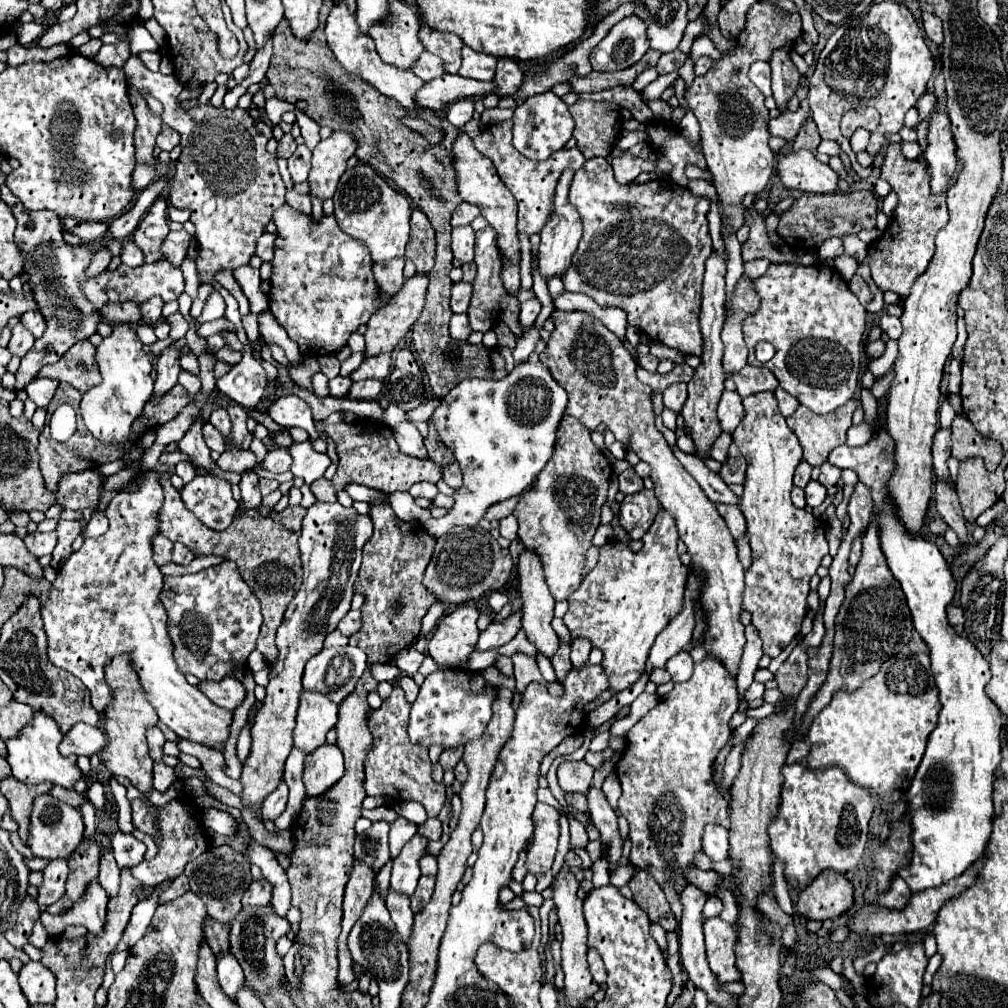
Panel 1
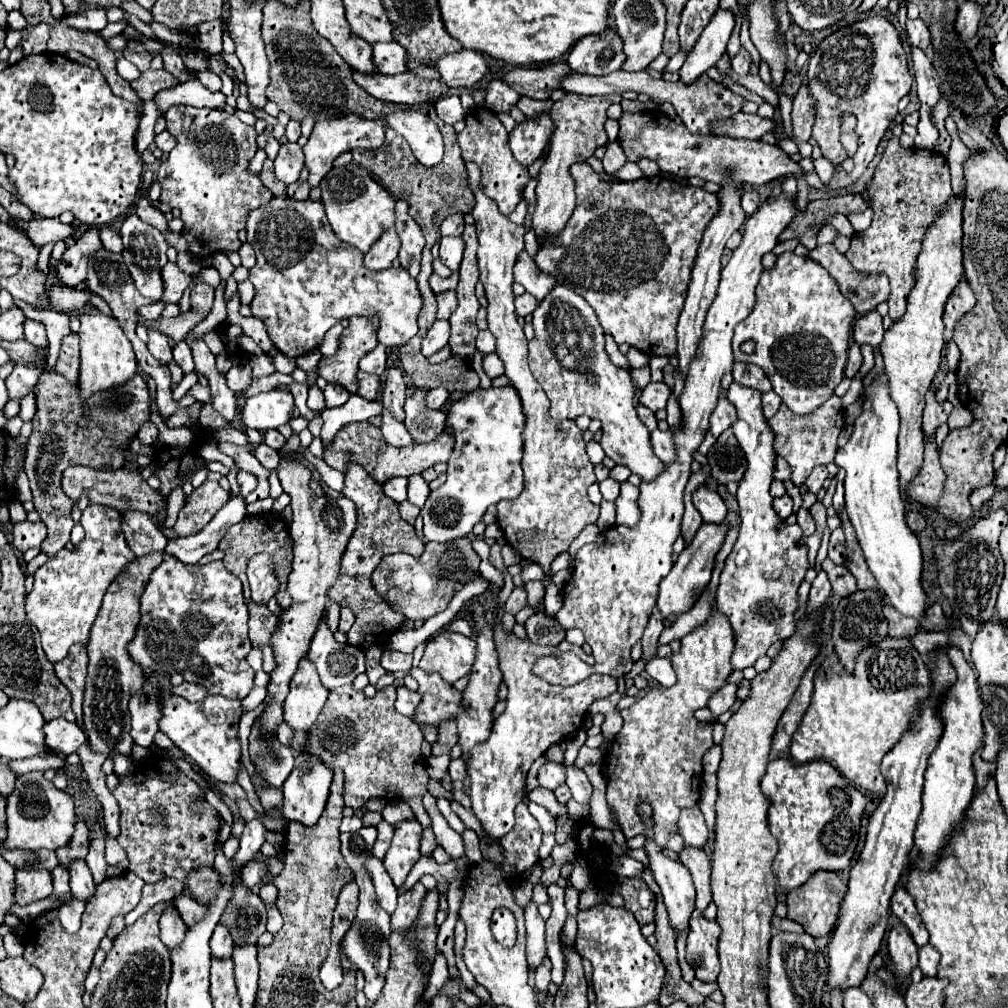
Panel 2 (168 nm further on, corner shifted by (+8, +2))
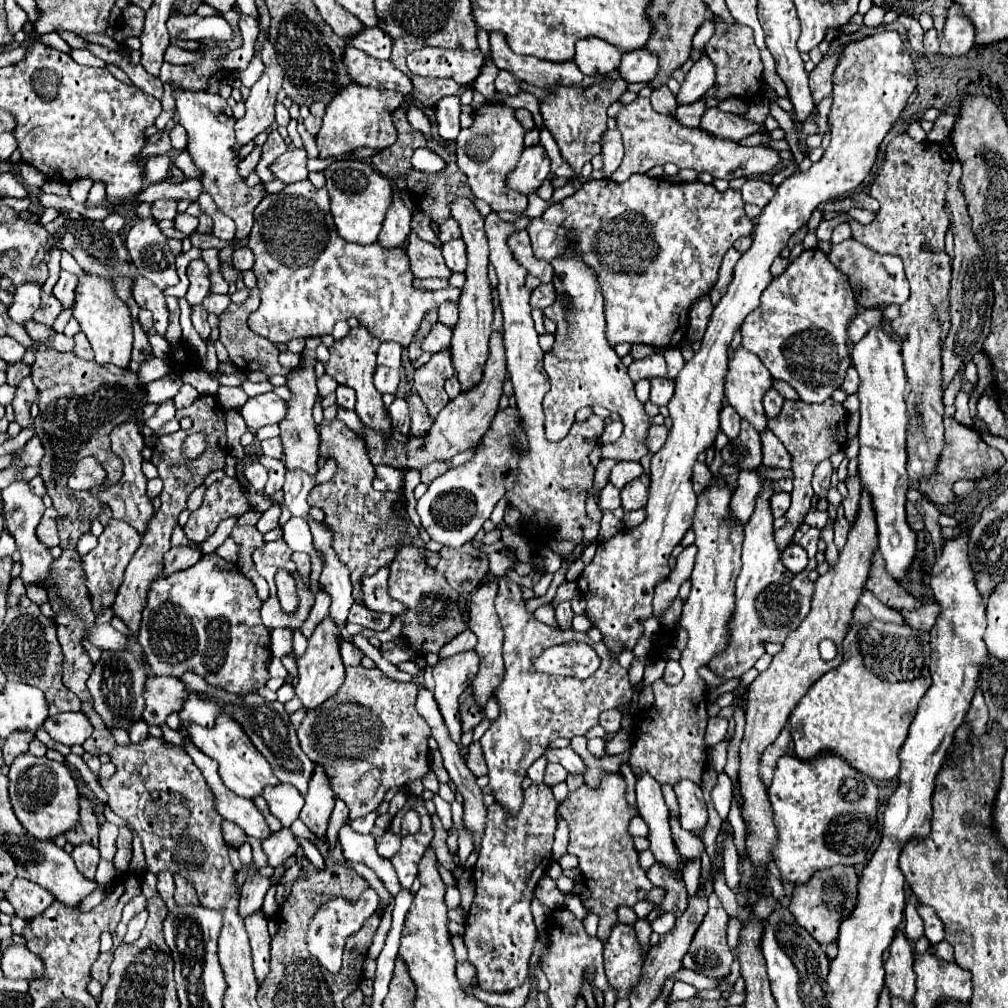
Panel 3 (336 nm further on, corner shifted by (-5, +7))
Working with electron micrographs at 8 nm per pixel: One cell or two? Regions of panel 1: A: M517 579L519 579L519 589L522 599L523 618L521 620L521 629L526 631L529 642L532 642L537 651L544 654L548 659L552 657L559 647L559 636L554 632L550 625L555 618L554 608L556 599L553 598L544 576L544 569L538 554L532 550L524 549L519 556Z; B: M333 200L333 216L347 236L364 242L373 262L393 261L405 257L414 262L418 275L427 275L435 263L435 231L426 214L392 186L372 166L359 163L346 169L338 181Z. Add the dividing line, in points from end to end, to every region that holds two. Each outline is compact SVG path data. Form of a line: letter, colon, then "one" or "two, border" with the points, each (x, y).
A: one
B: two, border (412, 206), (408, 241), (404, 248), (405, 256)

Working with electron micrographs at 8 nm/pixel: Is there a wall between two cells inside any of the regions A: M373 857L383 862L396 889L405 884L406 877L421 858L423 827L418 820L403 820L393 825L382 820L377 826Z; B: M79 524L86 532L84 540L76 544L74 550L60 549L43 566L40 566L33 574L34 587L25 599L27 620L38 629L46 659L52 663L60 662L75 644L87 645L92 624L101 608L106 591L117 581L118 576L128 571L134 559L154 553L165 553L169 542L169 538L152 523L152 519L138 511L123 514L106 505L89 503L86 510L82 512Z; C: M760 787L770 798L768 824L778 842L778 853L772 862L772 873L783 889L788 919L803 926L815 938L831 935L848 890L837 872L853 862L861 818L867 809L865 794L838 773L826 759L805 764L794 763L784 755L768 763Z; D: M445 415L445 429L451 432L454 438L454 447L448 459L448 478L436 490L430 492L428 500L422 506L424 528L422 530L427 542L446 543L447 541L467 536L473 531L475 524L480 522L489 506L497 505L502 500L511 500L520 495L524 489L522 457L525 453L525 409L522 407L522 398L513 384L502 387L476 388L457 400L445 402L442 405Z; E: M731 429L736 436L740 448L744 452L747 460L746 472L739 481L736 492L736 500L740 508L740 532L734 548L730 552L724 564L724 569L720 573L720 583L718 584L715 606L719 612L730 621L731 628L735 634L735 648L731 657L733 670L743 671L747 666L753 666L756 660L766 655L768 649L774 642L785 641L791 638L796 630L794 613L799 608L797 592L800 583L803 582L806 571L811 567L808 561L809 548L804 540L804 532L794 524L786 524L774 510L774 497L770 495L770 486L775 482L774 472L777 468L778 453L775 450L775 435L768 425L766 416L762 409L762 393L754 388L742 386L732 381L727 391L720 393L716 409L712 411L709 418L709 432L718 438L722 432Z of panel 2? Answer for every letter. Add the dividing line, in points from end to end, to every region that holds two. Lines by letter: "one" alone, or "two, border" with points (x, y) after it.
A: two, border (394, 825), (391, 844), (381, 860)
B: two, border (124, 514), (122, 516), (121, 530), (126, 543), (136, 556)
C: two, border (836, 872), (820, 869), (799, 886), (785, 893)
D: one
E: two, border (726, 391), (725, 395), (737, 413), (737, 419), (731, 428)

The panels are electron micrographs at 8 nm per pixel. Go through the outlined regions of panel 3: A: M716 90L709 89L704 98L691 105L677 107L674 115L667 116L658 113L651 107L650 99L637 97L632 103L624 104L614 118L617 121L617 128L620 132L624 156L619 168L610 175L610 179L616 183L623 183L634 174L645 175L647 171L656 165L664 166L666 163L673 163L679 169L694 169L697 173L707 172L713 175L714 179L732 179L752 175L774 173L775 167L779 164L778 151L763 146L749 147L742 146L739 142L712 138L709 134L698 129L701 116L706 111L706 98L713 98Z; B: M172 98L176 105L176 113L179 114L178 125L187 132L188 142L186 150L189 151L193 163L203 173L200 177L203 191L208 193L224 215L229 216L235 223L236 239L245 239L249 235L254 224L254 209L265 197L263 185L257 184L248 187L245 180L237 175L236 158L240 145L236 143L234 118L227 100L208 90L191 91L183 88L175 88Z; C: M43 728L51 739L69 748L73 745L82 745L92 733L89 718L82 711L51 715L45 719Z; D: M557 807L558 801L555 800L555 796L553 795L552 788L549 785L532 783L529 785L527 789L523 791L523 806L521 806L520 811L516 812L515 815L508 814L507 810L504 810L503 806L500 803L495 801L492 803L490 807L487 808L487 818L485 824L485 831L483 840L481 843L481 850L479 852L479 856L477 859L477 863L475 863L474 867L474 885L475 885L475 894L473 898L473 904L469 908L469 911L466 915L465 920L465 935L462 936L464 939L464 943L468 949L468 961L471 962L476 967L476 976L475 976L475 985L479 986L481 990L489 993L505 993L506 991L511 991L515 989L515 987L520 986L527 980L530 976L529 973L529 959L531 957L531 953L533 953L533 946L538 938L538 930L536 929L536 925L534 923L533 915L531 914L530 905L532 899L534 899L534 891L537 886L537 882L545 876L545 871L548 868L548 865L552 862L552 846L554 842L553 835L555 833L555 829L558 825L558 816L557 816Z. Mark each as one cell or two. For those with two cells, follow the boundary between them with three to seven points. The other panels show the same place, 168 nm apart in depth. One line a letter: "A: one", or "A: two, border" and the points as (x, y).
A: two, border (672, 116), (684, 126), (697, 128)
B: one
C: one
D: one

